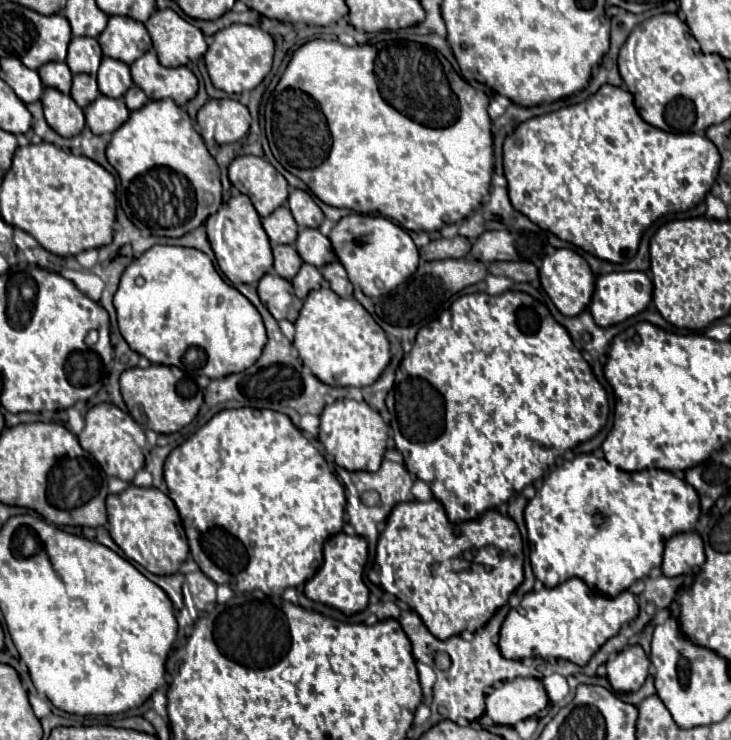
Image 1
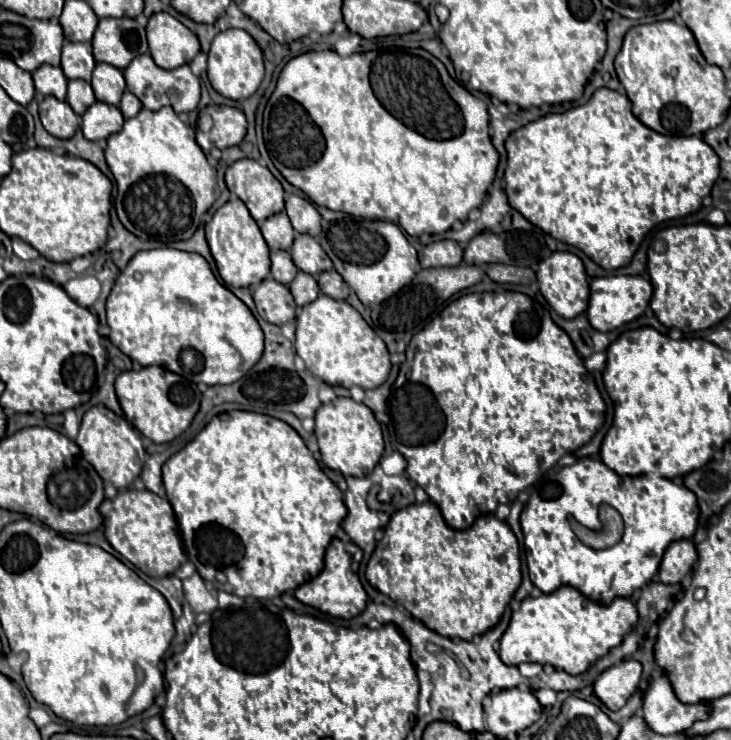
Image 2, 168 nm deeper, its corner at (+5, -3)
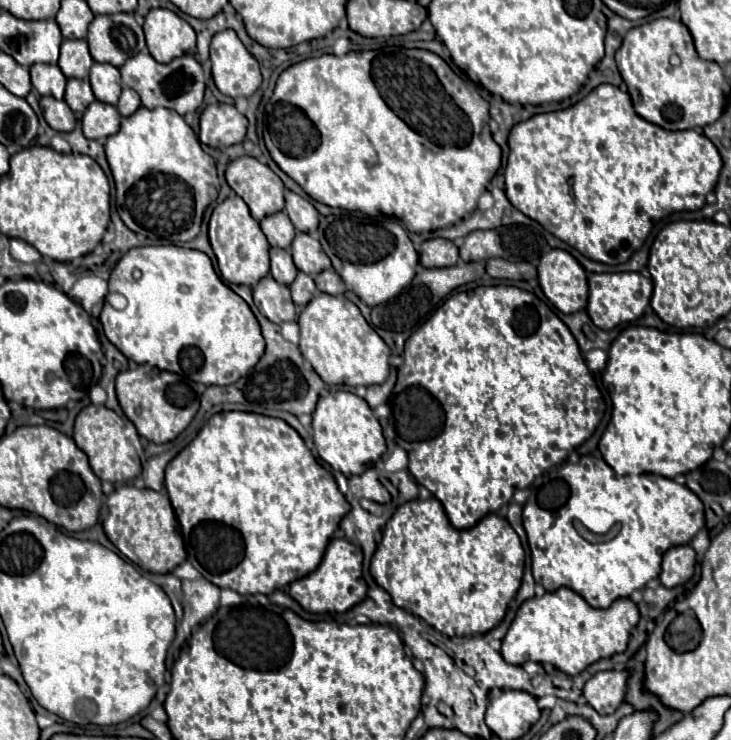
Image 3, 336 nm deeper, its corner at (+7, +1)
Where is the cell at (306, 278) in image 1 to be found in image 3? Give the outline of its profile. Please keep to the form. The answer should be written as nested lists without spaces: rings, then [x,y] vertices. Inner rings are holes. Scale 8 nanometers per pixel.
[[[298,272],[296,280],[290,284],[290,290],[292,290],[292,300],[300,306],[308,304],[310,298],[316,294],[316,284],[312,280],[312,276],[304,274],[304,272]]]

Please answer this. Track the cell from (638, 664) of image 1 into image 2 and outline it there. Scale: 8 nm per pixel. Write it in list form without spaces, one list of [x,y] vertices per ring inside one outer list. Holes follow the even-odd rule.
[[[626,660],[614,668],[604,670],[594,682],[594,694],[608,710],[618,710],[636,692],[642,674],[642,664]]]

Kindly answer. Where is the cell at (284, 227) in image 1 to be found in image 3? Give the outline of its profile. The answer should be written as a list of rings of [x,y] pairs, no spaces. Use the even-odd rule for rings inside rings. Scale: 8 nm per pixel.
[[[284,210],[262,218],[260,228],[266,234],[270,246],[278,246],[278,248],[284,248],[284,250],[290,248],[294,236],[296,236],[296,228],[292,228],[292,222],[288,220]]]

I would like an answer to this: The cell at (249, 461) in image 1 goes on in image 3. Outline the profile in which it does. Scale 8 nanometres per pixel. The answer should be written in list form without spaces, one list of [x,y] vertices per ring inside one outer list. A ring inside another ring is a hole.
[[[230,410],[230,412],[220,412],[214,414],[208,424],[198,432],[198,436],[176,456],[168,462],[166,466],[166,490],[170,496],[170,502],[174,506],[176,518],[180,522],[182,528],[182,538],[184,538],[184,546],[188,550],[188,560],[190,564],[212,584],[216,584],[218,588],[232,588],[238,594],[272,594],[278,588],[288,586],[290,582],[298,580],[300,576],[306,576],[308,572],[316,570],[316,566],[320,564],[322,556],[324,556],[324,548],[328,546],[334,530],[338,528],[342,516],[346,516],[350,512],[350,504],[346,502],[346,498],[342,496],[342,492],[338,490],[338,484],[334,480],[334,476],[324,470],[316,458],[312,456],[312,452],[306,448],[304,440],[300,438],[300,434],[288,426],[284,420],[280,418],[270,418],[270,416],[262,416],[262,414],[254,414],[254,412],[240,412],[240,410]]]

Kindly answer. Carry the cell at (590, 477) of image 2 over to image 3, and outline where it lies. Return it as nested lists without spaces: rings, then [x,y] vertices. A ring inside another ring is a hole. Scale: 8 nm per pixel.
[[[582,456],[576,464],[554,466],[534,480],[522,518],[536,584],[542,584],[548,592],[566,586],[594,608],[608,608],[616,598],[628,598],[634,590],[644,588],[648,580],[658,578],[664,552],[676,544],[688,544],[694,534],[704,528],[704,508],[700,506],[700,498],[688,486],[654,474],[618,476],[602,458],[594,456]],[[574,520],[580,520],[592,532],[608,532],[616,522],[620,522],[622,528],[614,540],[590,544],[574,530]]]

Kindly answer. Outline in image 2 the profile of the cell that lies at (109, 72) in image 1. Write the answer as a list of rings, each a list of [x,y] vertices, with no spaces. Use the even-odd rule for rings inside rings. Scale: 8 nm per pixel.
[[[98,64],[98,68],[94,68],[92,73],[92,88],[94,88],[96,100],[118,106],[126,90],[122,70],[110,64]]]

